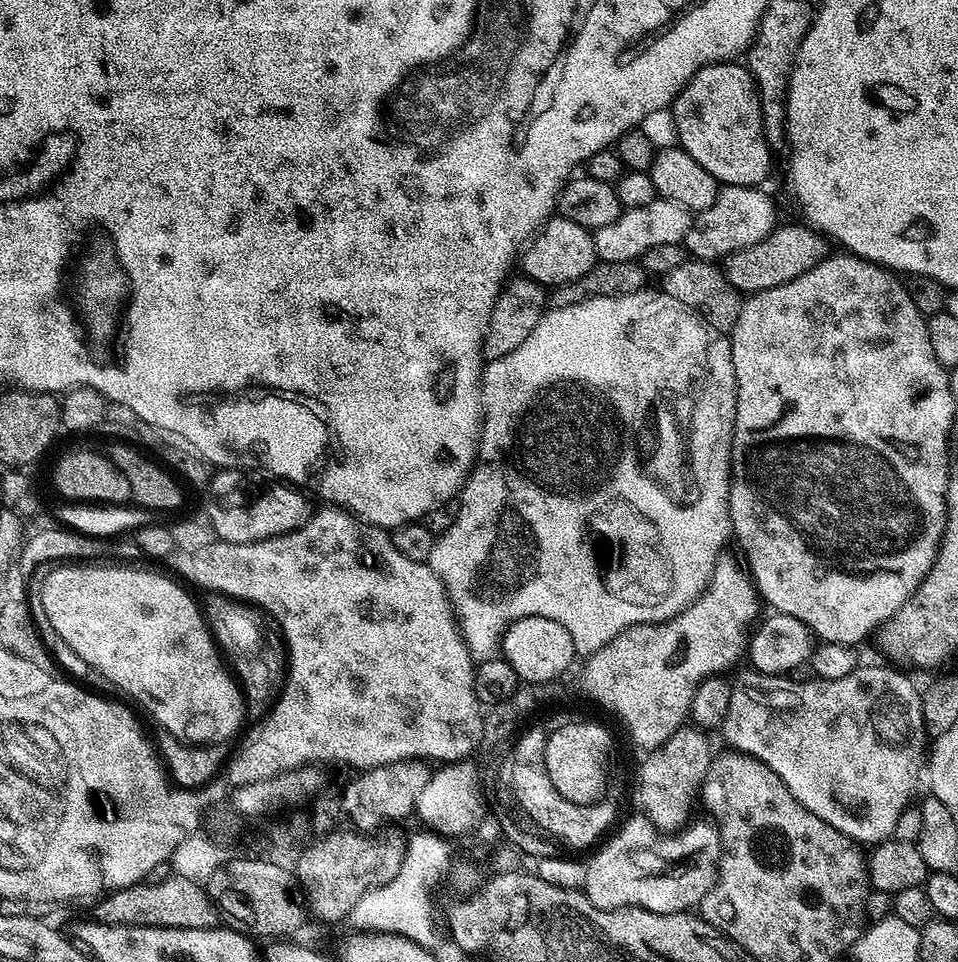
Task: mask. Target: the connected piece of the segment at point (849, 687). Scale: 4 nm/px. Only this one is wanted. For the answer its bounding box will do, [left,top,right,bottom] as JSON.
[720,666,930,846]

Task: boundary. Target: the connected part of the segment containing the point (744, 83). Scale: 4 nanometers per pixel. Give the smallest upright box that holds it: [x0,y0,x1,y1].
[671,62,773,186]

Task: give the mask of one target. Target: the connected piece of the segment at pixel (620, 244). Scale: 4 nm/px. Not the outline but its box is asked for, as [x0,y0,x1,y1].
[592,198,693,262]

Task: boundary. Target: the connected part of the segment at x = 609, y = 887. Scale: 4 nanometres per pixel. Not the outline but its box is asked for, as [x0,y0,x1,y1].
[582,846,712,914]

